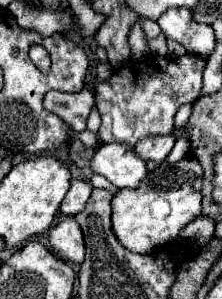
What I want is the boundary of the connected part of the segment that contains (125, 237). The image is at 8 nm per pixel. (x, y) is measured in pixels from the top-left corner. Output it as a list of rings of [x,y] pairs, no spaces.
[[[184,157],[178,163],[158,165],[136,189],[120,189],[112,199],[112,231],[120,245],[132,253],[152,253],[156,247],[174,241],[178,233],[200,215],[200,183],[200,165]]]

